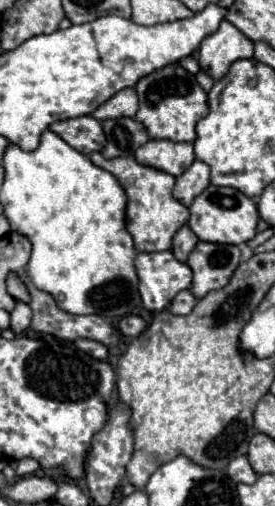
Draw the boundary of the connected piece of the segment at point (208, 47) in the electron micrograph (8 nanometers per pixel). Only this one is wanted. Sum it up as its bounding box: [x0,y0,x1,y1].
[197,20,253,80]

